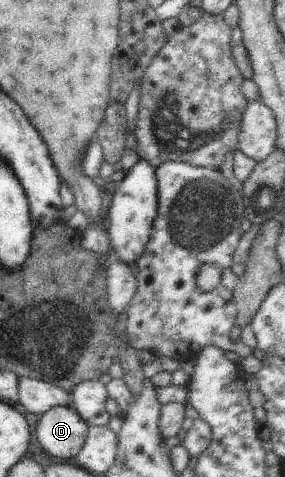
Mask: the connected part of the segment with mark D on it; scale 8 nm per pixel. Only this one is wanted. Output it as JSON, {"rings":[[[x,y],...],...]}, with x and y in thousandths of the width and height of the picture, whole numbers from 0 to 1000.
{"rings":[[[200,851],[144,872],[130,885],[126,910],[161,950],[186,954],[186,958],[242,962],[242,958],[263,958],[291,937],[309,899],[305,885],[284,878],[256,853]]]}

